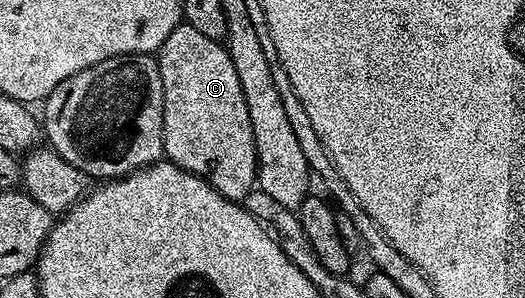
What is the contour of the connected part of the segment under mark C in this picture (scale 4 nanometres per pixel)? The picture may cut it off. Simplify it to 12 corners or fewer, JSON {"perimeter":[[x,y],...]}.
{"perimeter":[[160,46],[167,162],[228,199],[257,186],[227,46]]}

